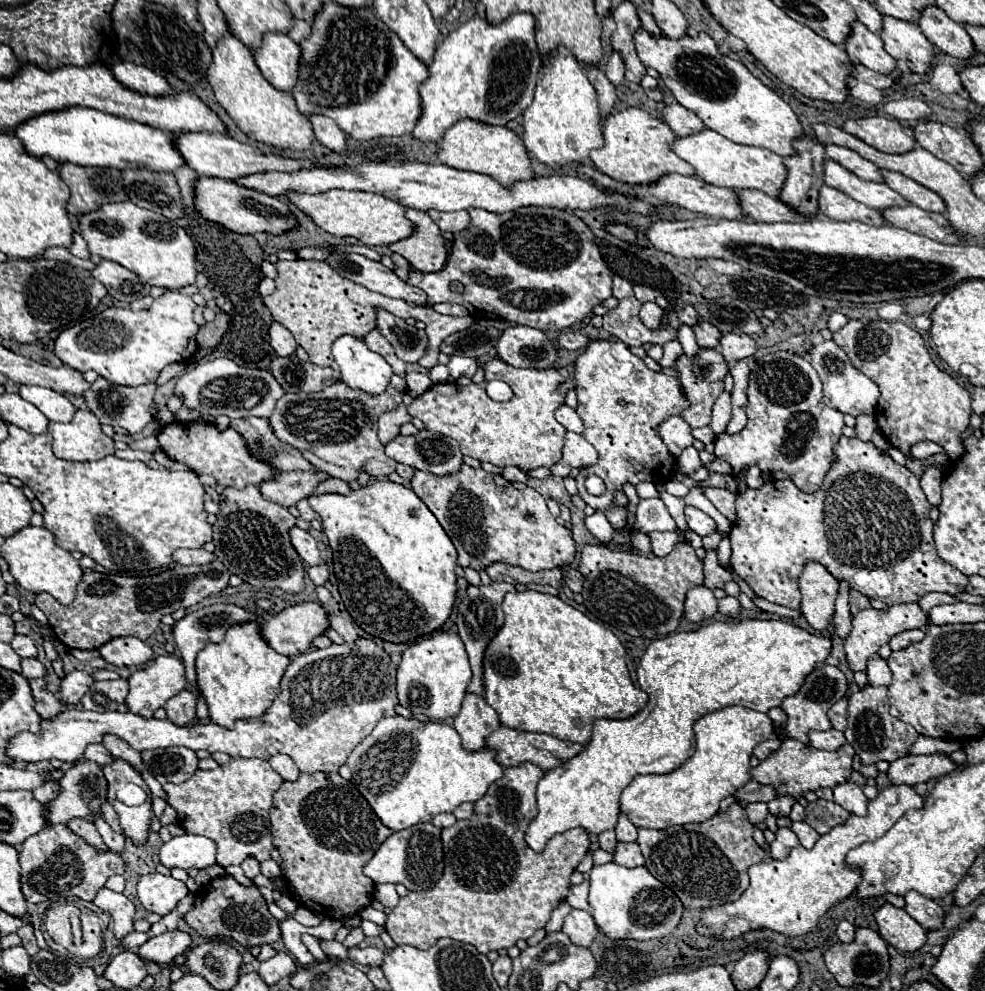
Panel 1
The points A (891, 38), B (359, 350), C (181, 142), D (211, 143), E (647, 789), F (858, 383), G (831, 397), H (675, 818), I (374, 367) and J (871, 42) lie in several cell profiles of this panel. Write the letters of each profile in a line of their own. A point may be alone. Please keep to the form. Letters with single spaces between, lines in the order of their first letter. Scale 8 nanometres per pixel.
A
B I
C D
E H
F G
J

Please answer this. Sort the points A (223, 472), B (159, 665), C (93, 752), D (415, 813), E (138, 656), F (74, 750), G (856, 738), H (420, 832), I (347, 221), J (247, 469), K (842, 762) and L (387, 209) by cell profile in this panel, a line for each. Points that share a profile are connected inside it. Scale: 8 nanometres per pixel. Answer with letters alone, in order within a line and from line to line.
A J
B
C
D
E
F
G
H
I L
K

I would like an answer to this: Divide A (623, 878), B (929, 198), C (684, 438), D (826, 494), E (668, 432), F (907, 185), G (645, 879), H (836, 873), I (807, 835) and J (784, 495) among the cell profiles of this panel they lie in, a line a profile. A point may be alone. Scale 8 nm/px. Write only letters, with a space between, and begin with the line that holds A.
A G
B F
C E
D J
H
I

